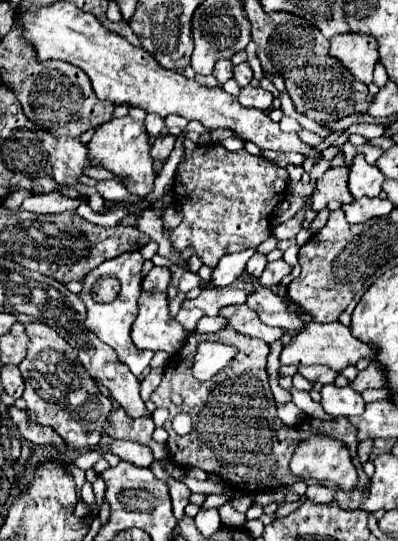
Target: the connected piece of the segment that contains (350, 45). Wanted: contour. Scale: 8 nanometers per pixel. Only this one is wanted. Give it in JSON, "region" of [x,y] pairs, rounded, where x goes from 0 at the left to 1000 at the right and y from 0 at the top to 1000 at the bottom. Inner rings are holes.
{"region":[[[862,61],[832,72],[827,98],[847,105],[902,150],[937,150],[937,124],[952,113],[947,76],[912,61]]]}

